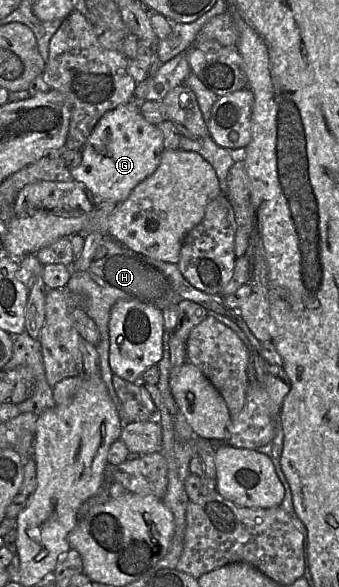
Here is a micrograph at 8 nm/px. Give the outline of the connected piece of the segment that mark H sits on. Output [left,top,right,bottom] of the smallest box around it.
[66,235,183,411]

